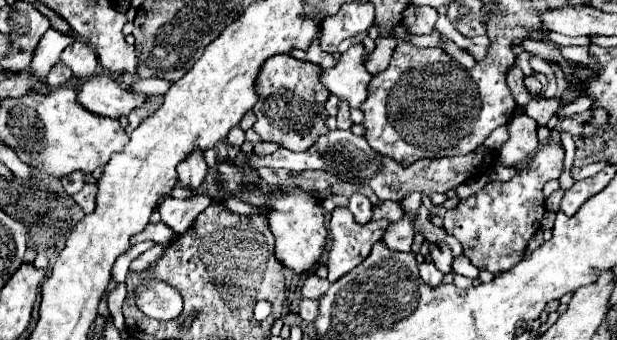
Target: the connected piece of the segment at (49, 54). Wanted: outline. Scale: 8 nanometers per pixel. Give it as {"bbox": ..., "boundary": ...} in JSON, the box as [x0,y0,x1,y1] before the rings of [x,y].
{"bbox":[30,29,74,79],"boundary":[[[48,29],[42,41],[38,43],[38,53],[34,53],[34,65],[30,65],[30,69],[38,73],[38,77],[46,79],[46,73],[50,71],[50,67],[54,67],[60,61],[62,49],[66,49],[66,45],[70,45],[72,41],[74,37]]]}

